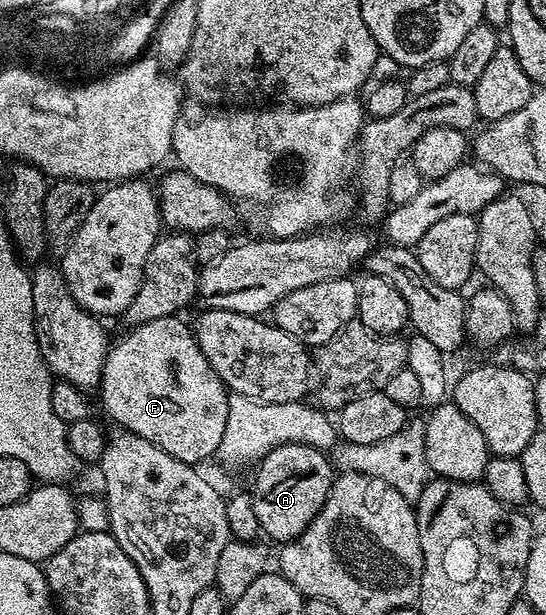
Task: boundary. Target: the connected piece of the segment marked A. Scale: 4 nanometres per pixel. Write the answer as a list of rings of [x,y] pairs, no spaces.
[[[289,442],[269,450],[257,463],[252,488],[252,508],[263,535],[277,544],[293,542],[312,524],[320,512],[336,477],[335,467],[325,453],[299,442]]]

